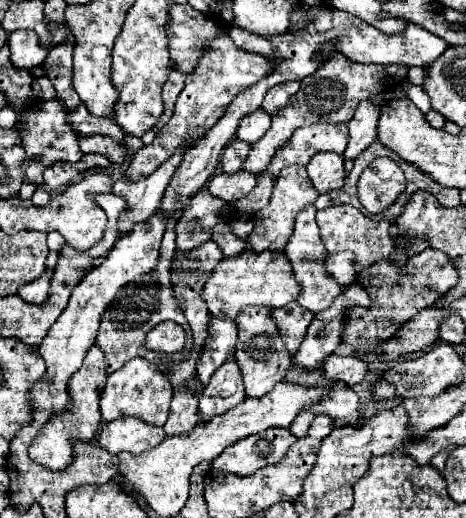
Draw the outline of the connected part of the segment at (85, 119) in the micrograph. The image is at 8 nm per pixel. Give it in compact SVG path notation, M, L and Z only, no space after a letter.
M78 104L74 112L68 110L66 124L74 130L74 134L78 138L102 134L102 136L110 136L110 138L118 140L118 144L124 144L124 132L122 132L122 128L118 128L118 124L114 124L110 118L90 116L90 112L86 110L84 104Z

